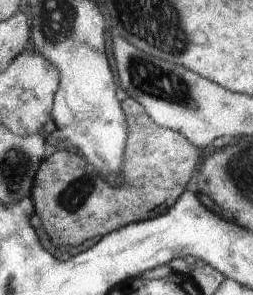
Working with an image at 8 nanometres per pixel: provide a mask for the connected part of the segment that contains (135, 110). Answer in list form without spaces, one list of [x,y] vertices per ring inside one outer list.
[[[126,98],[121,102],[126,122],[128,123],[128,134],[122,159],[122,184],[111,185],[86,159],[79,153],[69,150],[59,150],[44,158],[40,163],[38,173],[35,174],[30,198],[34,203],[34,214],[39,216],[43,229],[51,237],[55,247],[67,247],[75,245],[74,251],[83,247],[77,247],[85,243],[85,239],[93,240],[93,237],[103,237],[116,229],[143,220],[165,215],[170,207],[186,191],[187,183],[193,177],[193,171],[197,169],[200,151],[186,137],[179,132],[159,127],[146,114],[145,108],[139,105],[133,98]]]

